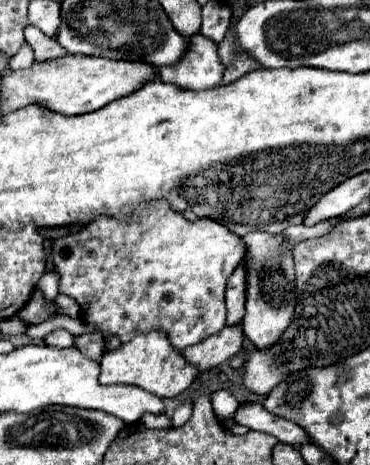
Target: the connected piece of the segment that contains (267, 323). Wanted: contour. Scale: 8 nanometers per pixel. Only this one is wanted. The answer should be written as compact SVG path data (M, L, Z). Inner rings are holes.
M330 218L330 220L318 222L314 226L298 224L298 226L286 228L286 232L282 232L278 236L270 236L266 232L250 232L244 236L246 248L248 248L246 256L244 256L244 262L248 266L248 290L246 290L246 314L242 320L242 328L244 328L246 338L252 340L258 350L270 348L282 336L282 332L286 332L286 328L290 326L290 320L294 316L294 306L296 306L294 264L292 264L290 252L278 254L280 242L284 238L288 238L290 244L296 246L302 240L324 236L340 222L342 222L342 218Z

